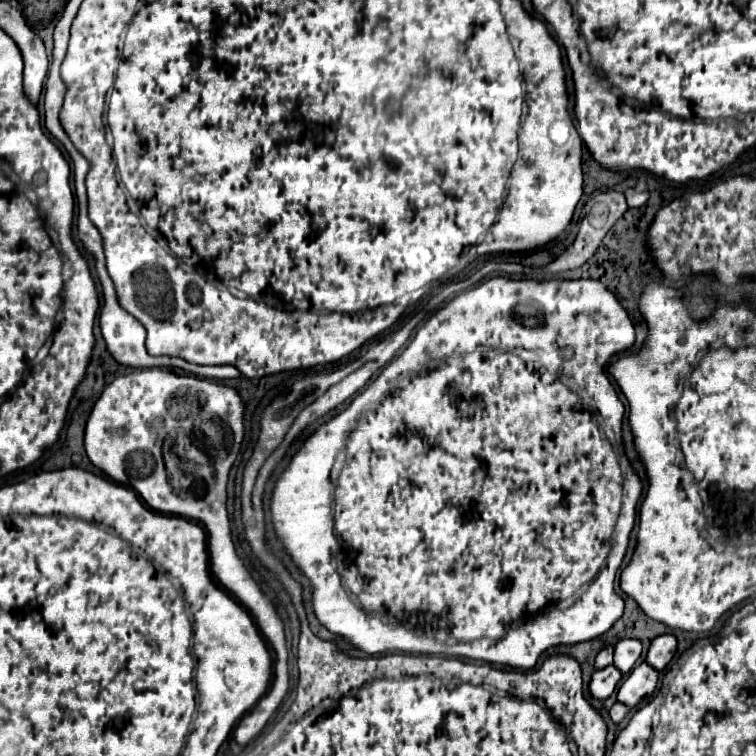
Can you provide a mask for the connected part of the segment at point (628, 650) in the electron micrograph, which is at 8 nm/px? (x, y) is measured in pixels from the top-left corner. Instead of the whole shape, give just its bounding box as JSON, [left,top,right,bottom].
[614,640,642,674]

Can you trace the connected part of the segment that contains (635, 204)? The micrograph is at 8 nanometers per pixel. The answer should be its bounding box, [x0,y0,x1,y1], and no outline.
[626,188,648,208]

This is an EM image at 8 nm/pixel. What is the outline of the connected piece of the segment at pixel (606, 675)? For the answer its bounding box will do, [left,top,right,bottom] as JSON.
[588,666,622,700]

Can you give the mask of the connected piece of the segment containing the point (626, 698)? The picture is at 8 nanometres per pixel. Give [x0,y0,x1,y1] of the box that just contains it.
[618,662,658,708]

